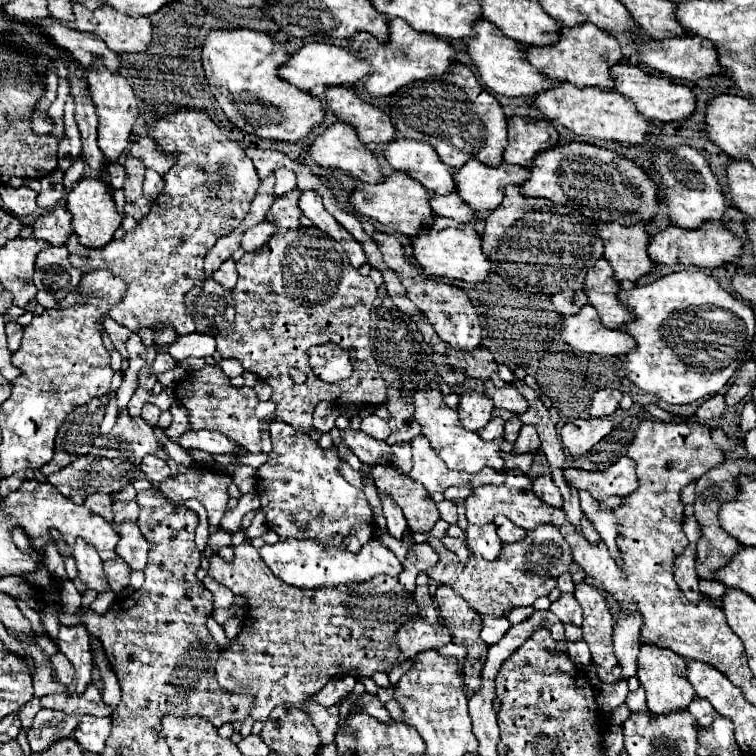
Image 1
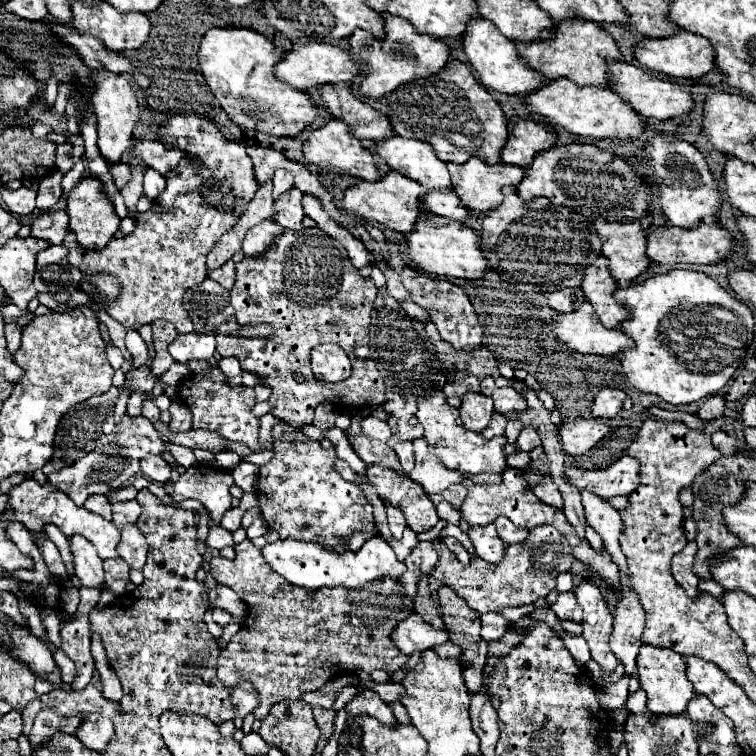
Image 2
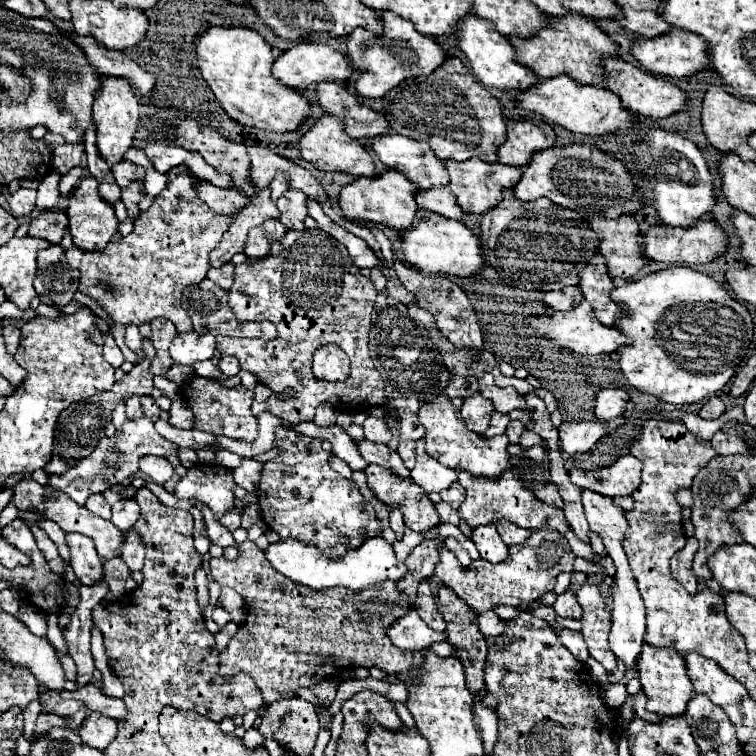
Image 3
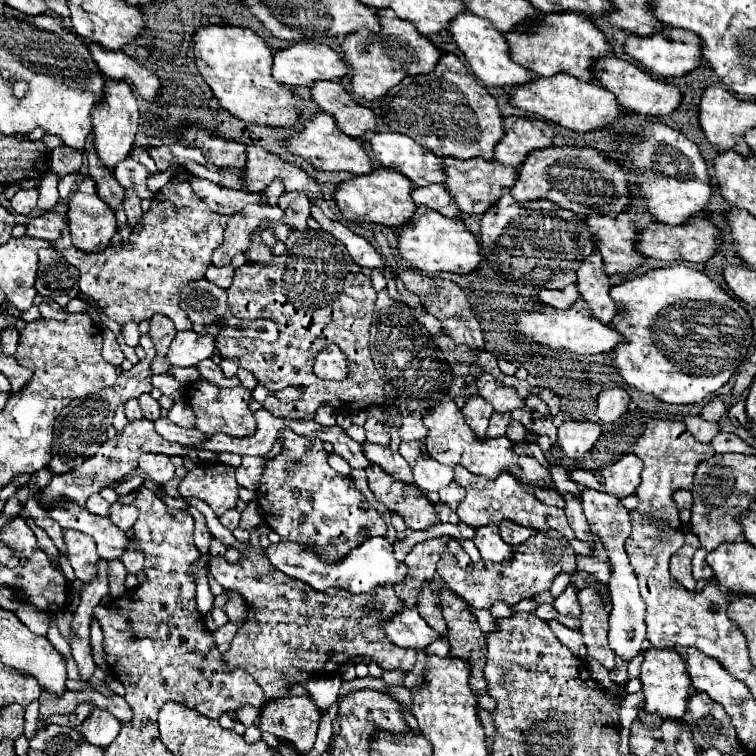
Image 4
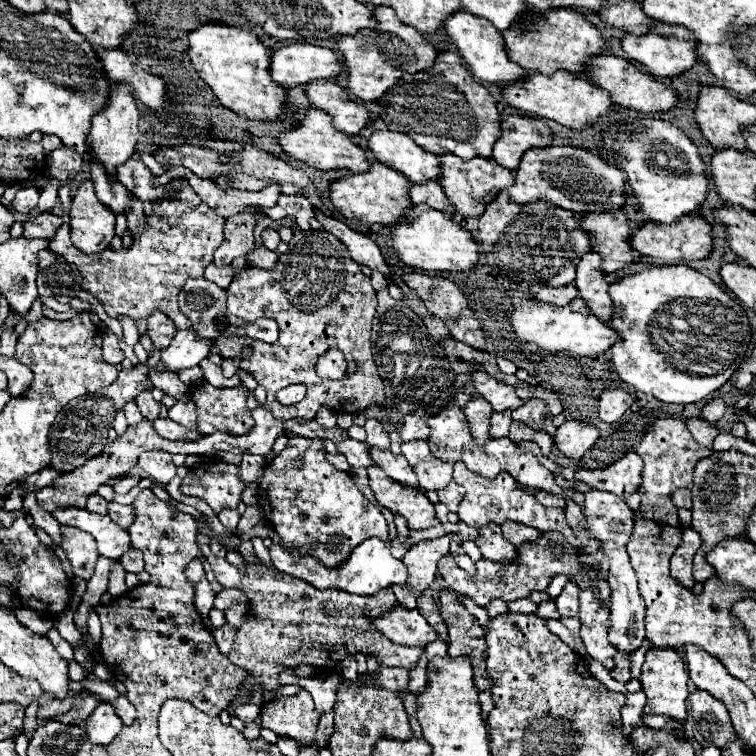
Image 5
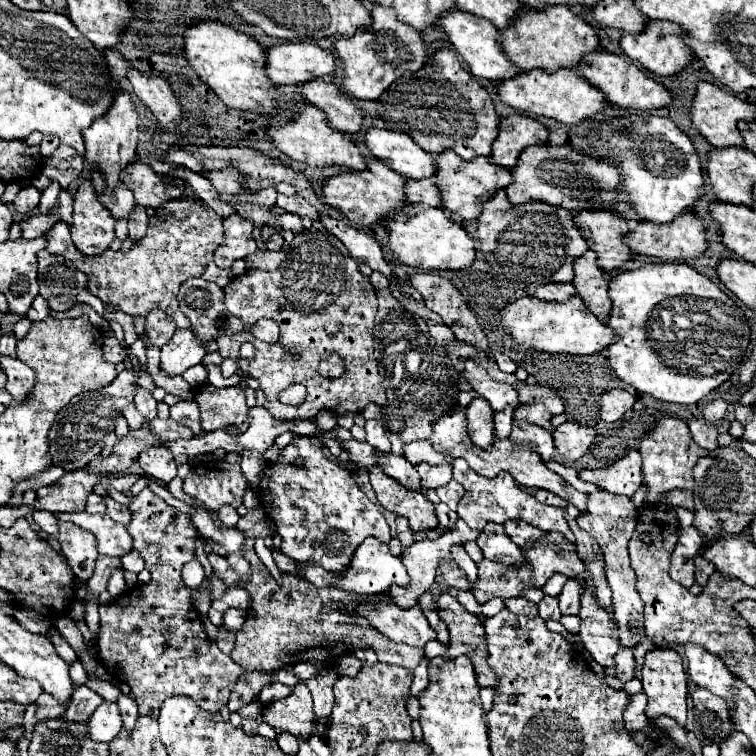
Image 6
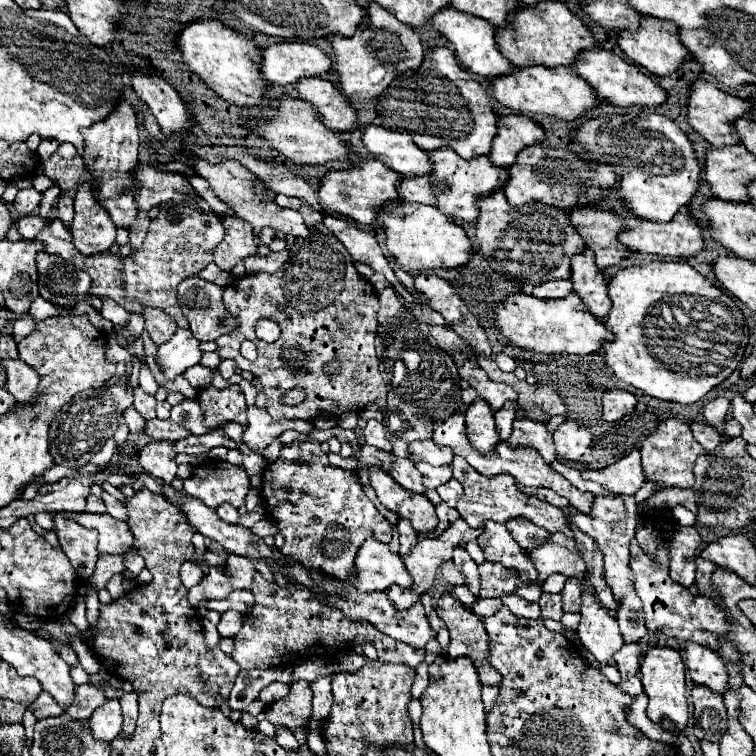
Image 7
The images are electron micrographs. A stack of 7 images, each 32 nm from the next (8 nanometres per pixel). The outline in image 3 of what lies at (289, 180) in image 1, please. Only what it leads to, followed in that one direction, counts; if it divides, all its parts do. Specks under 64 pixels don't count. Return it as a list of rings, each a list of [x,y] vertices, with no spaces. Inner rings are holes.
[[[278,172],[276,176],[274,176],[274,180],[270,182],[270,186],[272,186],[272,202],[276,202],[286,190],[288,190],[288,176],[284,174],[284,172]]]

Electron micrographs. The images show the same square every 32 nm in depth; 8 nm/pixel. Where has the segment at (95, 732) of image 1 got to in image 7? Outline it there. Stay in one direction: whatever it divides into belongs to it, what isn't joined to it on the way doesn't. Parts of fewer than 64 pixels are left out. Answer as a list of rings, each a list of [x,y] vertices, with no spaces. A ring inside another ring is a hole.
[[[108,700],[100,708],[96,708],[88,720],[88,726],[96,740],[112,742],[122,730],[122,716],[120,716],[118,700]]]

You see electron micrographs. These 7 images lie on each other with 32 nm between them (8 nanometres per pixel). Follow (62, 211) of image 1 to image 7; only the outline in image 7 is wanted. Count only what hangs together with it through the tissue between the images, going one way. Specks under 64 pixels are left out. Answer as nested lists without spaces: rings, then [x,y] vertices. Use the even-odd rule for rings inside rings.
[[[24,216],[24,218],[20,218],[20,220],[16,222],[16,226],[18,226],[18,230],[20,230],[22,238],[30,238],[30,240],[32,240],[32,238],[36,238],[36,236],[38,236],[38,232],[40,232],[42,228],[46,228],[50,222],[52,222],[50,218]]]

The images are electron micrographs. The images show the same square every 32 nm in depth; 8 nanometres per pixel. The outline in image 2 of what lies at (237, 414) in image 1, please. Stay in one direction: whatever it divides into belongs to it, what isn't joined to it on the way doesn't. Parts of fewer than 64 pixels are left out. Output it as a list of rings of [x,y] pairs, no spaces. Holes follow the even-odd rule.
[[[218,366],[212,368],[212,374],[210,372],[190,374],[186,380],[182,380],[178,384],[178,398],[192,412],[192,428],[214,430],[232,442],[246,444],[252,452],[260,450],[260,444],[258,444],[260,420],[252,414],[252,408],[256,404],[254,390],[246,388],[246,386],[228,386],[226,378],[220,374]]]

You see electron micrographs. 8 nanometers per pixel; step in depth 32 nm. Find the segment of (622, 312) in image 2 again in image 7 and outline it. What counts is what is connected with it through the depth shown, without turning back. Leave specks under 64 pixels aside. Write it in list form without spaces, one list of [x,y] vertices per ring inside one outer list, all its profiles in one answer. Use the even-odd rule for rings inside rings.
[[[584,250],[582,254],[572,256],[572,284],[574,292],[584,300],[586,308],[596,318],[606,318],[610,312],[610,298],[608,298],[608,282],[602,270],[594,264],[594,252]]]

